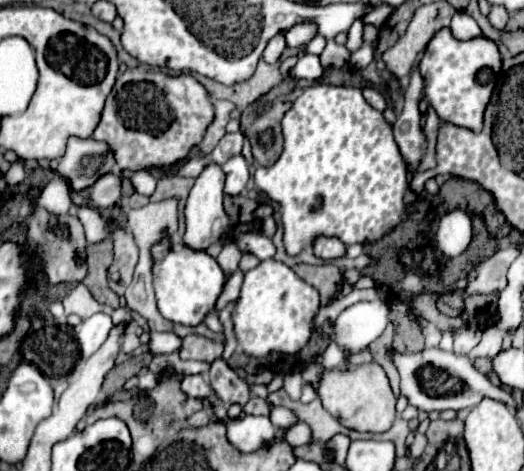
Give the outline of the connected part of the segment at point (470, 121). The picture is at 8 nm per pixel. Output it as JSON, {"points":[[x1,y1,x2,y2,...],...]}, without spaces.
{"points":[[442,27,434,33,432,41,426,45,424,57,418,65,424,77,424,93,440,121,464,127,470,131,480,131,484,127,484,111,492,99,496,83,502,73,502,55,498,43,480,35,468,41,460,41,452,35,450,27]]}

